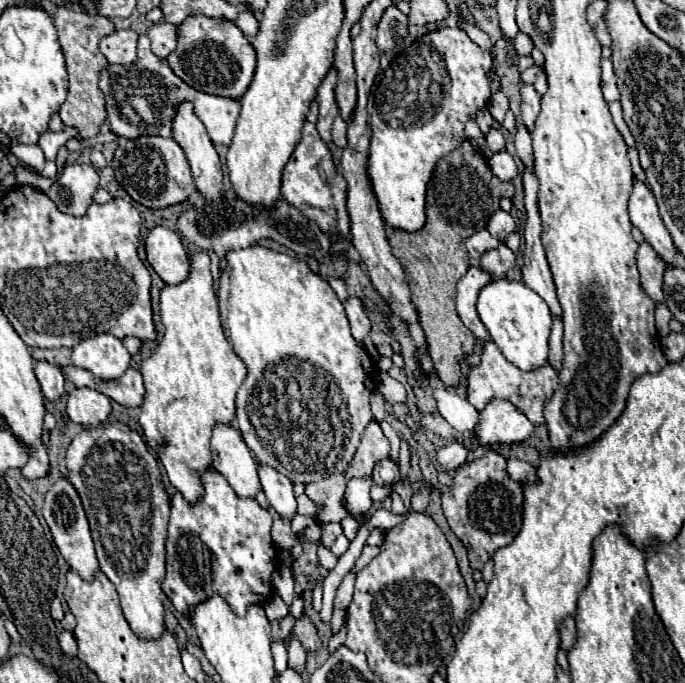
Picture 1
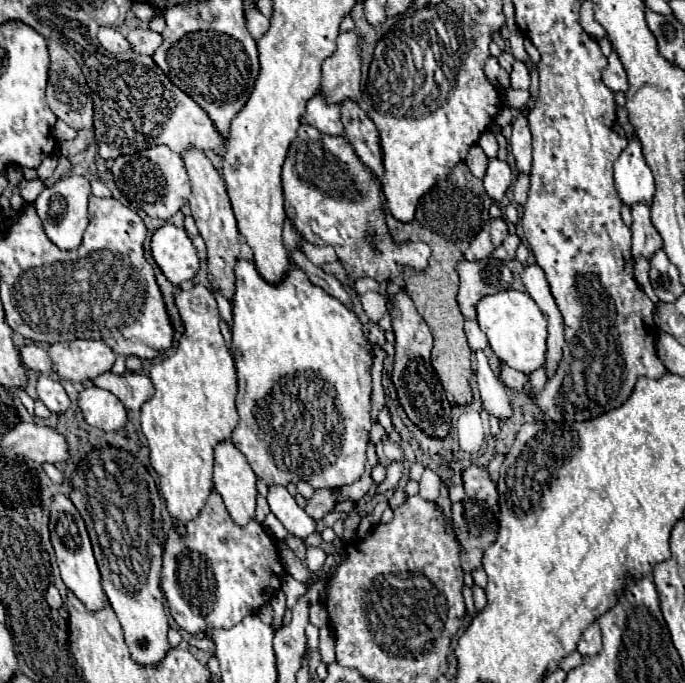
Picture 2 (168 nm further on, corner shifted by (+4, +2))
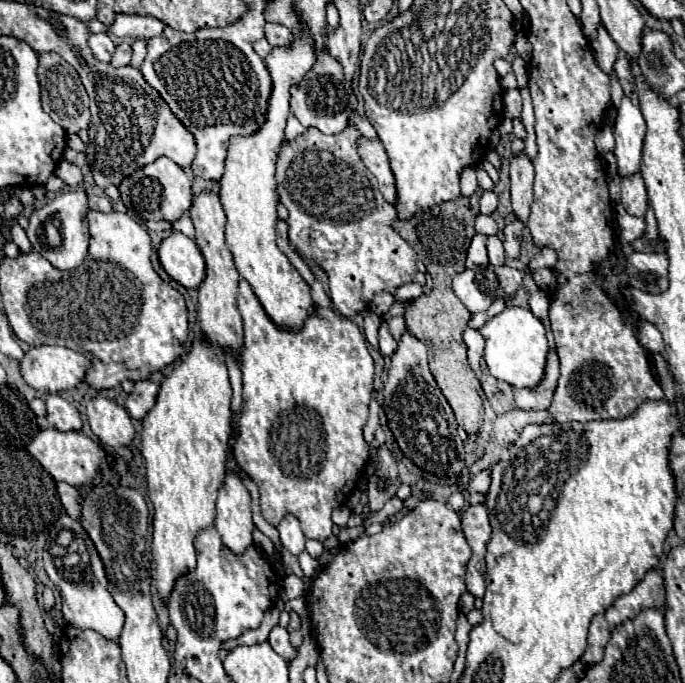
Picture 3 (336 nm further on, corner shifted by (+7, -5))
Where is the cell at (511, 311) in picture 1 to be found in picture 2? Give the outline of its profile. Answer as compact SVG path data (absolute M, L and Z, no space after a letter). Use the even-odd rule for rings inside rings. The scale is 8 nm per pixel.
M505 289L495 295L483 297L477 305L477 321L481 331L487 335L493 353L511 369L529 375L545 363L547 321L537 303L533 303L527 293Z

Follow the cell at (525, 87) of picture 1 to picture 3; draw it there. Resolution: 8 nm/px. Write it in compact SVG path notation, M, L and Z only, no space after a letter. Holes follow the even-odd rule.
M526 152L512 156L510 160L510 192L512 192L512 208L514 214L526 224L530 216L532 204L532 182L534 182L534 168Z

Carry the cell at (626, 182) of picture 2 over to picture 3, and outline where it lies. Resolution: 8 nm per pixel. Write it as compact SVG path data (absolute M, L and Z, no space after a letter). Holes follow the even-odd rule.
M626 96L618 106L618 118L614 124L614 138L616 138L616 160L618 160L618 174L630 176L640 172L640 158L642 158L642 142L646 136L646 122L640 114L640 108L634 106Z

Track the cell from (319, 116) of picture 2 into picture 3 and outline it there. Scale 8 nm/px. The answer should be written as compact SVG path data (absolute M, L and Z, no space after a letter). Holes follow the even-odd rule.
M322 50L314 68L304 76L300 88L292 88L292 112L304 128L318 128L322 134L338 134L348 126L350 114L356 110L356 96L350 82L342 76L342 66Z

